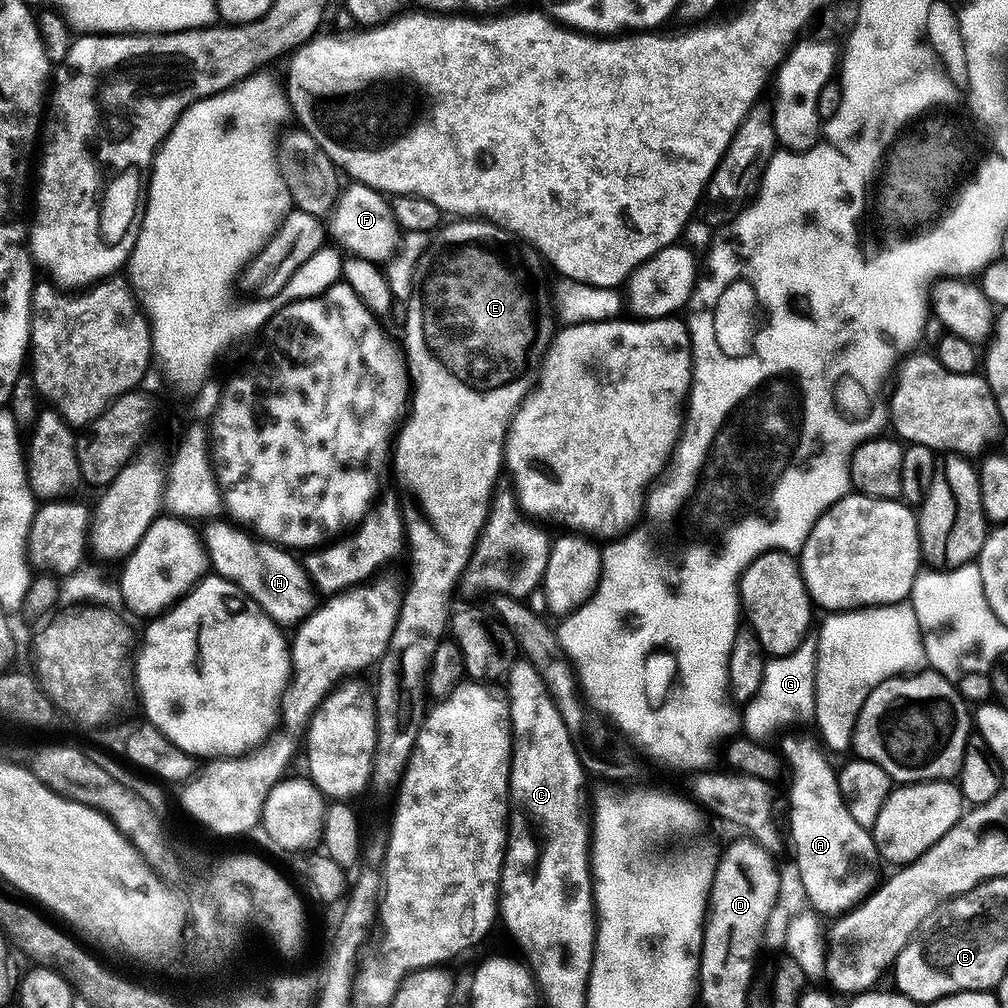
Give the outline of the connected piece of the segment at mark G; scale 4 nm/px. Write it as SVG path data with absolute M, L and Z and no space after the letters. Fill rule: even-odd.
M808 635L807 638L794 650L785 656L773 656L765 659L762 670L762 682L754 694L754 698L742 708L742 728L753 740L767 741L767 736L772 736L782 728L790 724L804 724L816 719L816 638L815 635Z

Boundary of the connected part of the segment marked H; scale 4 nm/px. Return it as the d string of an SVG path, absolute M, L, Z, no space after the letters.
M220 519L205 523L204 530L202 528L202 539L204 548L208 551L211 571L234 582L274 623L281 626L299 625L318 604L317 595L303 565L292 557L295 555L291 551L263 538L257 538L235 523L227 524Z

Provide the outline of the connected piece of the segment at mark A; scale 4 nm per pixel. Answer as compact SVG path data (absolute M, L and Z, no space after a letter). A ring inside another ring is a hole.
M788 736L781 742L780 748L784 751L784 754L782 753L783 759L788 759L788 768L792 771L792 785L788 788L788 836L792 839L793 850L796 851L796 872L800 875L800 884L804 887L804 892L808 895L809 902L813 904L809 905L811 905L817 913L823 914L825 917L827 917L826 915L832 916L831 918L839 917L841 914L855 908L869 892L877 887L878 879L876 880L876 872L868 865L874 862L877 863L878 853L876 851L876 844L872 840L871 831L862 826L858 826L858 822L854 822L854 817L850 815L850 810L846 806L846 802L840 793L840 778L837 769L835 767L832 769L832 764L827 760L829 757L826 755L821 741L816 738L811 740L808 736Z

